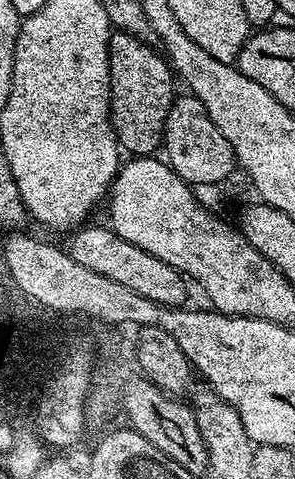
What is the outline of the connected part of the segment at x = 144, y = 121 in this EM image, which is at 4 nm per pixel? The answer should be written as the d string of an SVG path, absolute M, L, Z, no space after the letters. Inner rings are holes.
M113 33L108 41L108 59L110 60L110 80L112 81L112 126L116 130L116 140L132 156L152 156L161 149L164 140L164 128L171 112L174 92L172 78L174 71L165 55L159 49L145 44L132 34Z

